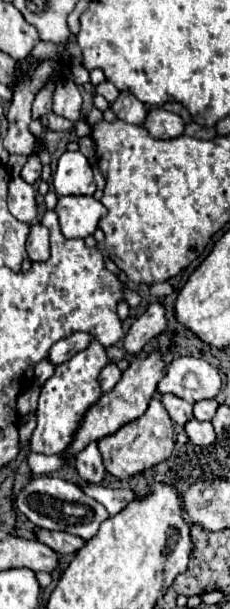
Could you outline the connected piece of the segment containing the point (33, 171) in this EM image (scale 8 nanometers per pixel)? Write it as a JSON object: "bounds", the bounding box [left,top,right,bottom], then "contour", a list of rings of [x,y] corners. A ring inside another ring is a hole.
{"bounds":[21,155,41,183],"contour":[[[31,155],[29,161],[25,163],[23,171],[21,171],[21,177],[23,177],[27,183],[35,183],[35,181],[39,179],[39,175],[41,175],[41,161],[39,161],[39,157]]]}

